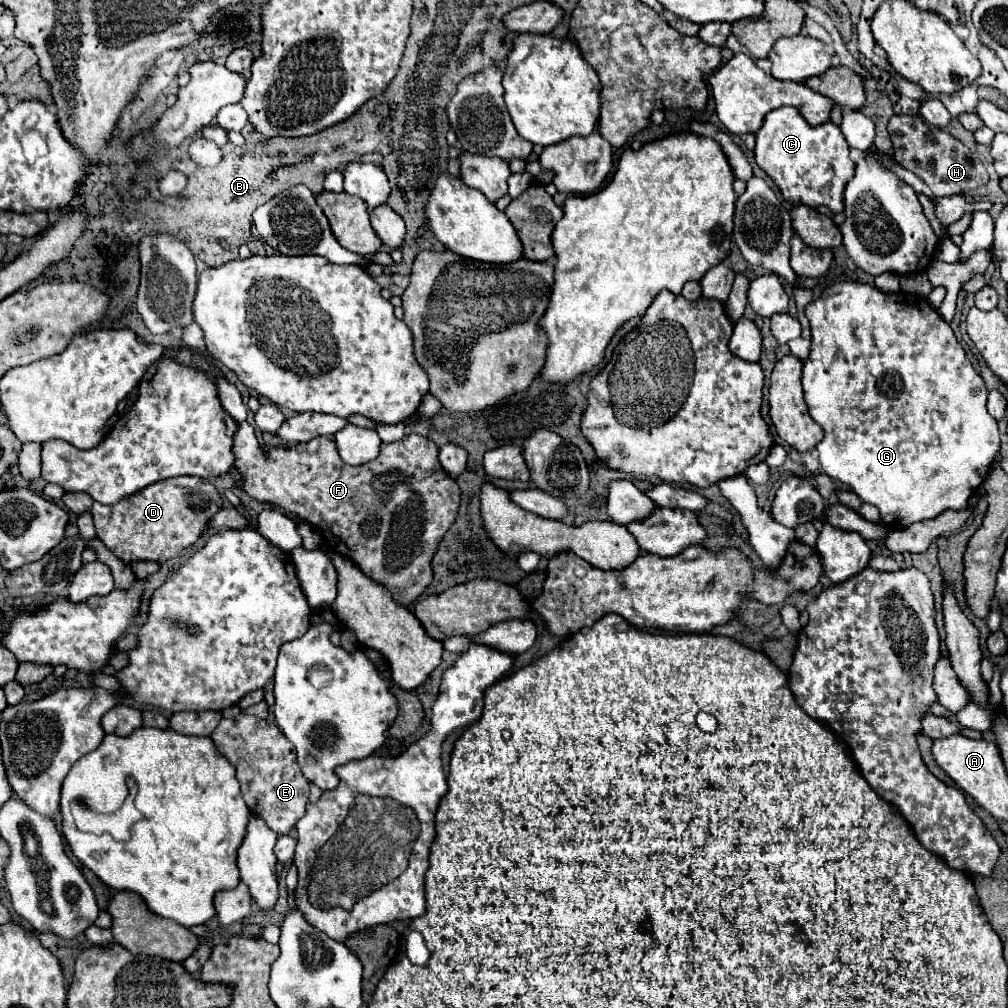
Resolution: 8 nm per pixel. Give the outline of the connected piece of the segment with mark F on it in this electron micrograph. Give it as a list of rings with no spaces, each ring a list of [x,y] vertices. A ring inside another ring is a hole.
[[[240,423],[234,435],[234,457],[234,465],[244,477],[244,491],[250,497],[276,505],[286,513],[294,513],[310,523],[330,551],[354,561],[368,577],[382,583],[394,595],[396,603],[408,607],[432,583],[430,563],[440,539],[456,519],[460,489],[452,477],[442,473],[442,467],[438,465],[436,443],[428,437],[412,433],[402,441],[388,445],[384,443],[374,461],[352,467],[338,457],[334,439],[330,437],[316,437],[294,447],[276,447],[266,455],[256,441],[254,427]]]

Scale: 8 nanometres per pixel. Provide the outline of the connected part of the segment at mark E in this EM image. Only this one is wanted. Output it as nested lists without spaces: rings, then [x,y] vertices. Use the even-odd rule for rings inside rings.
[[[244,713],[234,719],[222,719],[218,729],[212,733],[212,741],[216,749],[234,763],[236,779],[240,781],[242,795],[250,811],[260,815],[270,829],[286,835],[296,821],[304,817],[308,803],[308,781],[296,761],[294,745],[290,745],[274,723]]]

